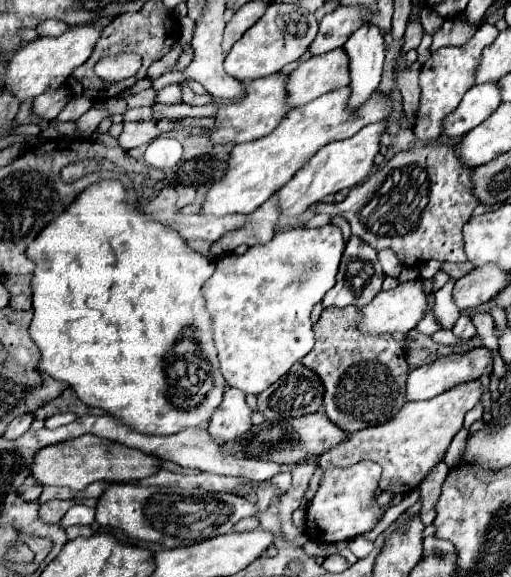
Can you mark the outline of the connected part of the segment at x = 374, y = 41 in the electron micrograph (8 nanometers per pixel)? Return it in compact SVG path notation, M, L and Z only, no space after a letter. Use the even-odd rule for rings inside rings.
M363 25L359 27L349 41L345 43L345 53L349 57L349 75L351 75L351 95L349 111L359 109L379 87L383 59L385 59L385 39L377 27Z

